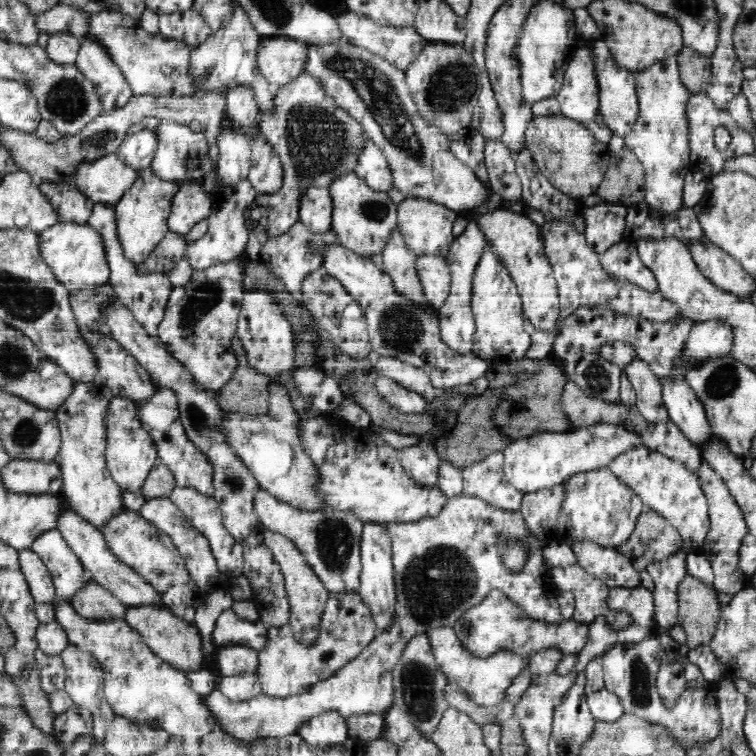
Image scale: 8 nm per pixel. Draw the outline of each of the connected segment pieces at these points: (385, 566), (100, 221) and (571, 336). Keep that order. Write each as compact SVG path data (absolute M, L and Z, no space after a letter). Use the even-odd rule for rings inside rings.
M364 522L361 538L361 580L358 595L363 604L370 609L371 619L377 634L389 631L394 625L397 604L395 589L394 566L391 560L391 538L380 522Z
M96 203L87 224L98 232L99 235L102 235L106 260L110 267L107 282L115 293L115 299L134 315L134 318L146 329L148 336L158 337L158 325L164 316L166 303L174 288L169 276L163 272L158 274L140 273L123 255L118 235L115 232L115 207Z
M608 306L581 307L568 319L565 319L557 334L552 355L562 360L568 380L575 382L591 399L606 403L620 401L620 380L623 369L600 357L599 348L606 343L616 341L631 343L636 356L646 362L654 374L666 377L680 358L683 344L695 321L678 316L667 321L640 319L635 316L619 315Z

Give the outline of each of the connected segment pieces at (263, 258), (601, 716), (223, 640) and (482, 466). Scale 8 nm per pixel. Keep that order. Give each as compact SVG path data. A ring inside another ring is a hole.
M298 221L288 233L266 240L265 244L261 246L258 262L268 267L268 271L272 271L272 275L280 278L280 281L286 285L286 291L296 299L296 303L302 306L302 281L307 273L322 267L324 252L330 246L341 246L341 239L334 230L330 229L326 233L313 233L310 228Z
M596 655L585 666L585 687L588 708L595 720L607 723L618 720L623 714L622 705L619 704L618 696L607 691L603 677L601 655Z
M229 608L218 617L212 640L216 645L242 645L260 652L267 643L267 632L267 626L261 621L246 622L238 619Z
M496 451L478 463L462 468L463 494L502 510L520 511L525 494L505 479L503 464L503 451Z

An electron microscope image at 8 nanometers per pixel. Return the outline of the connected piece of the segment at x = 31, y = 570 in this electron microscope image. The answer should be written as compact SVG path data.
M29 549L18 551L18 557L20 557L20 569L24 572L26 583L30 587L34 601L36 603L54 602L57 595L46 565Z

